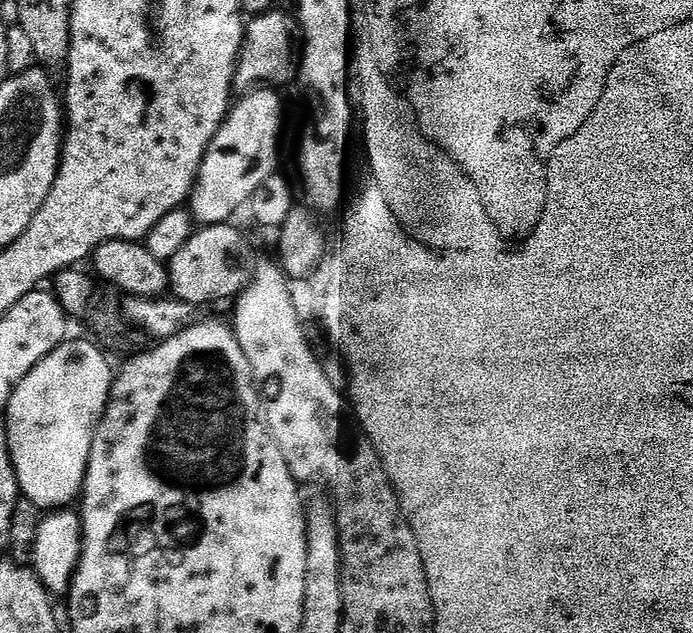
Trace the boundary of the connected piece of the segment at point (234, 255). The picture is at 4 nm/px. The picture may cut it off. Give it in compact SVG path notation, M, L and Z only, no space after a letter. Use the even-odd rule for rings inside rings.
M235 223L209 224L195 229L190 242L174 254L170 262L170 292L175 299L186 302L193 306L199 304L216 304L219 300L231 301L240 295L252 280L252 275L256 272L258 257L252 249L252 244L248 241L248 236L244 232L239 232L235 228Z

